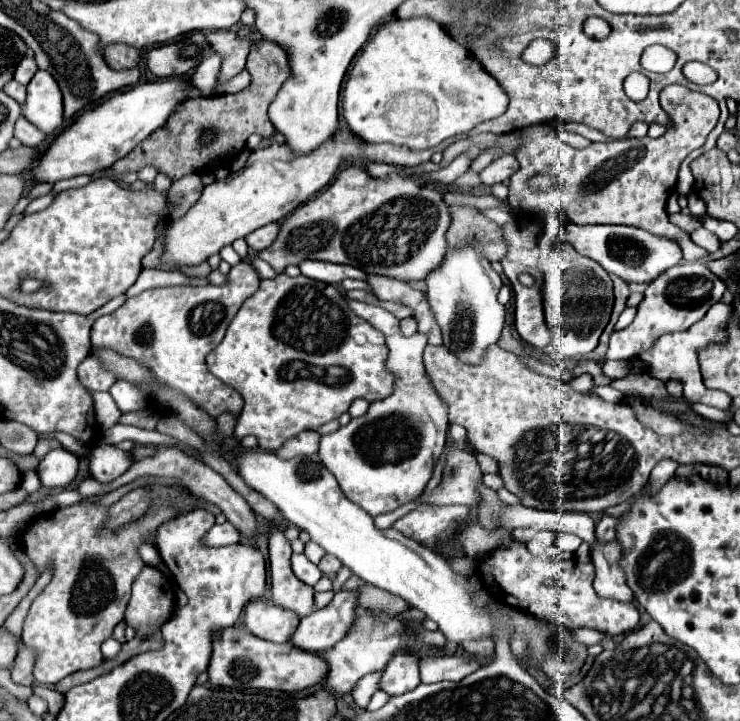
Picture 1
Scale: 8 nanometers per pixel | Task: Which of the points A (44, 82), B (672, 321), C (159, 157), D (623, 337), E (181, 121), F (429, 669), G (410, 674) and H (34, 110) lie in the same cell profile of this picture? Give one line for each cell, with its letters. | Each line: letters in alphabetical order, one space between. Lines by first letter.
A H
B D
C E
F
G

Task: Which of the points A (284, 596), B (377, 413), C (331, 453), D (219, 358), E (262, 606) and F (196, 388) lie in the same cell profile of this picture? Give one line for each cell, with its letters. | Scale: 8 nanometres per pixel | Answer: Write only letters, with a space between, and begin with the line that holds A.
A
B C
D
E
F

